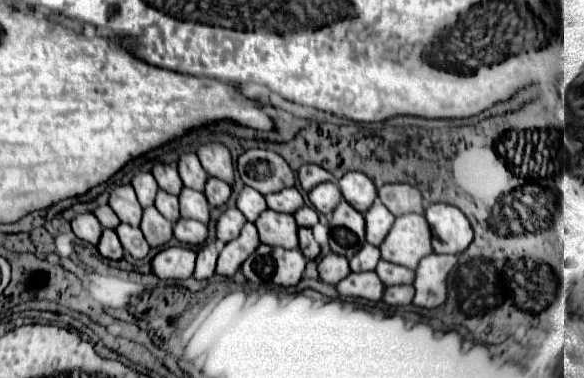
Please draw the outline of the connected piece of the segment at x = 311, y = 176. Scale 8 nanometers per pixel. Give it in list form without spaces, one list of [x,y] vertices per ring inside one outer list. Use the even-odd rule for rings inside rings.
[[[302,164],[298,168],[298,182],[300,186],[308,192],[310,188],[314,188],[318,182],[328,182],[332,180],[332,174],[326,172],[322,166],[316,164]]]

